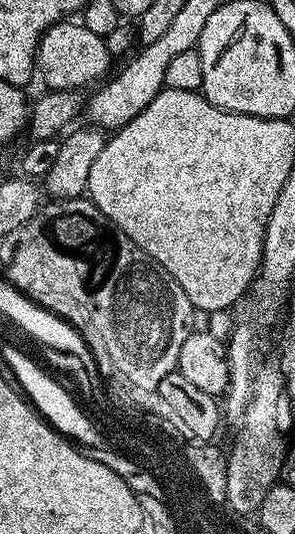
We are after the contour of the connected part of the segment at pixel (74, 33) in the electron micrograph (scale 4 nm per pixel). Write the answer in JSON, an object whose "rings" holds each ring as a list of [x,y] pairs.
{"rings":[[[63,20],[55,26],[49,26],[44,32],[38,45],[36,70],[40,78],[42,74],[49,89],[82,90],[86,86],[93,87],[101,83],[111,73],[110,62],[112,55],[106,51],[105,38],[96,36],[96,32],[88,32],[88,28],[84,28],[77,21]]]}

